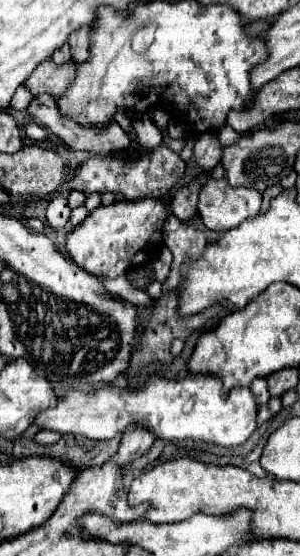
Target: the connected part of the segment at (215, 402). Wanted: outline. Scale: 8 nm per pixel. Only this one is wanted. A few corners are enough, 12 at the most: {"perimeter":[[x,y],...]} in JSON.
{"perimeter":[[219,375],[153,377],[139,391],[69,391],[41,429],[113,439],[241,445],[267,379],[225,391]]}

